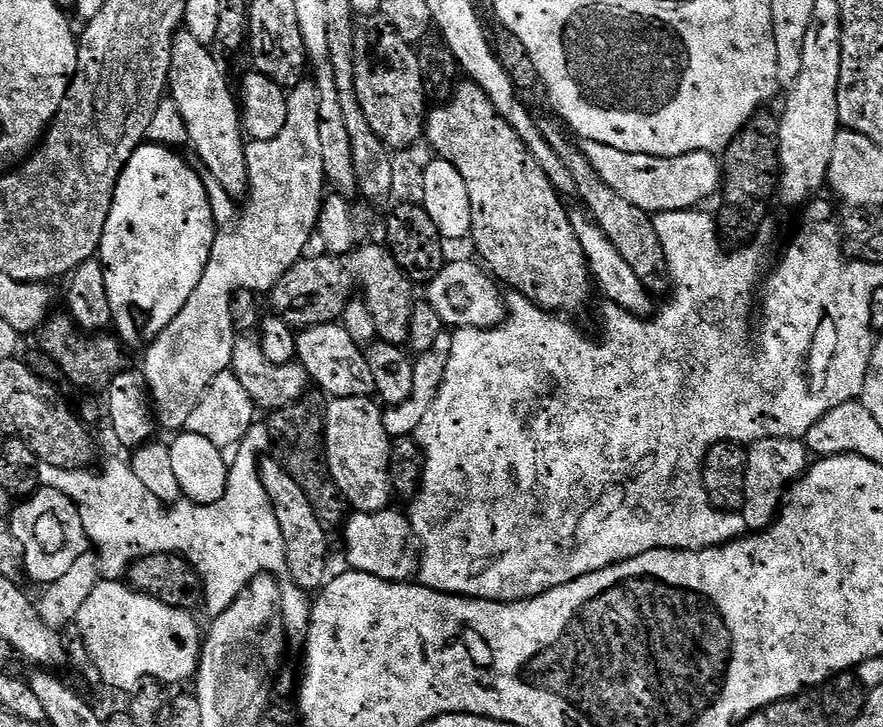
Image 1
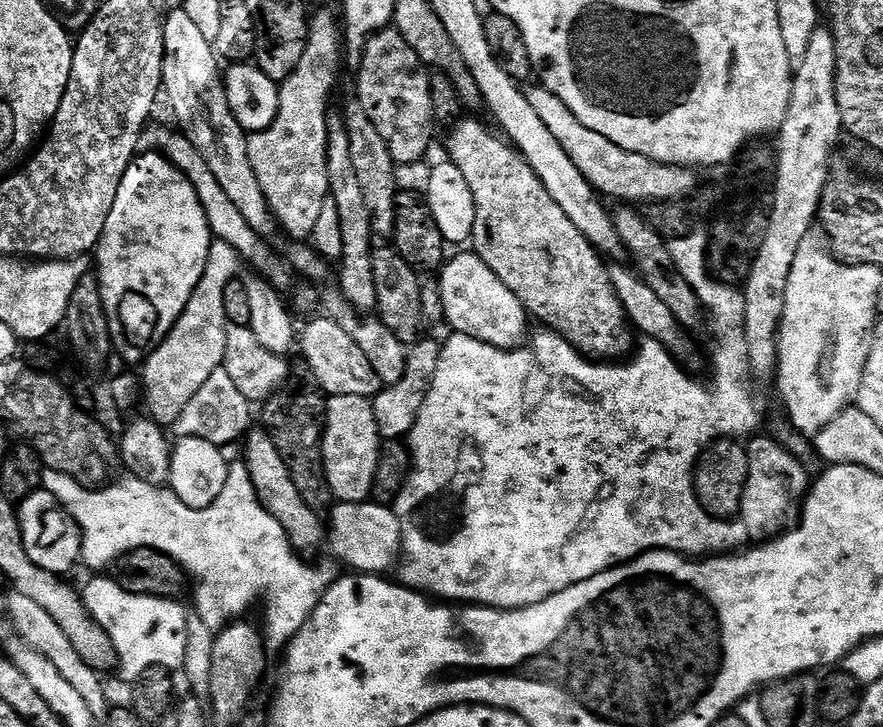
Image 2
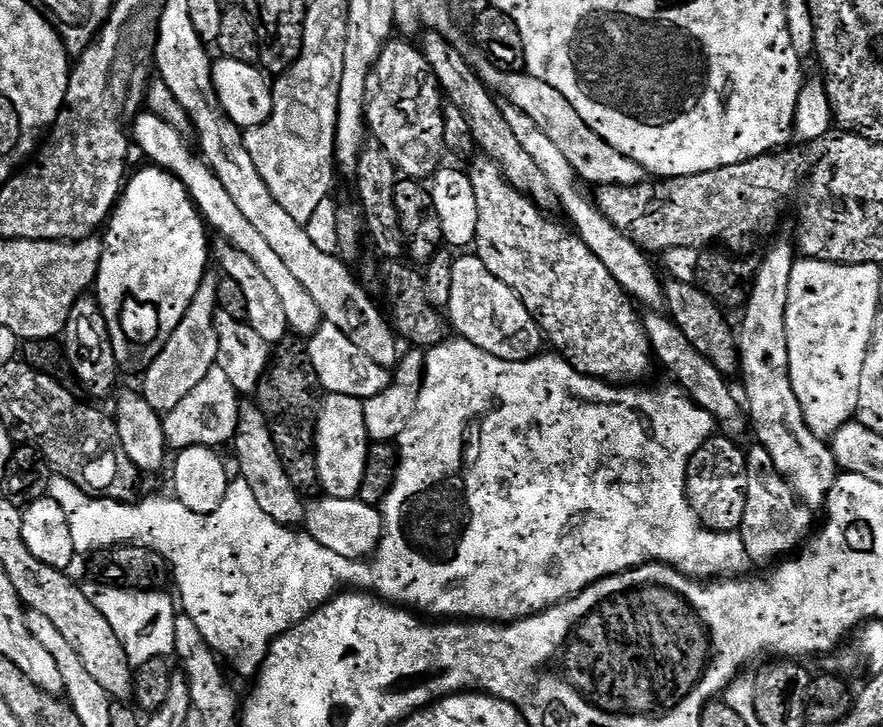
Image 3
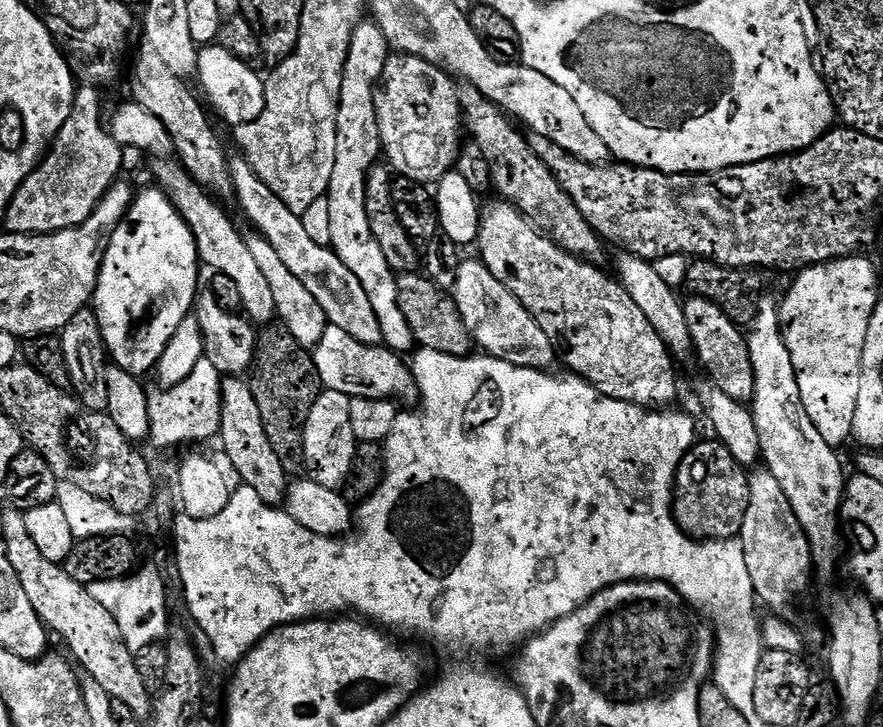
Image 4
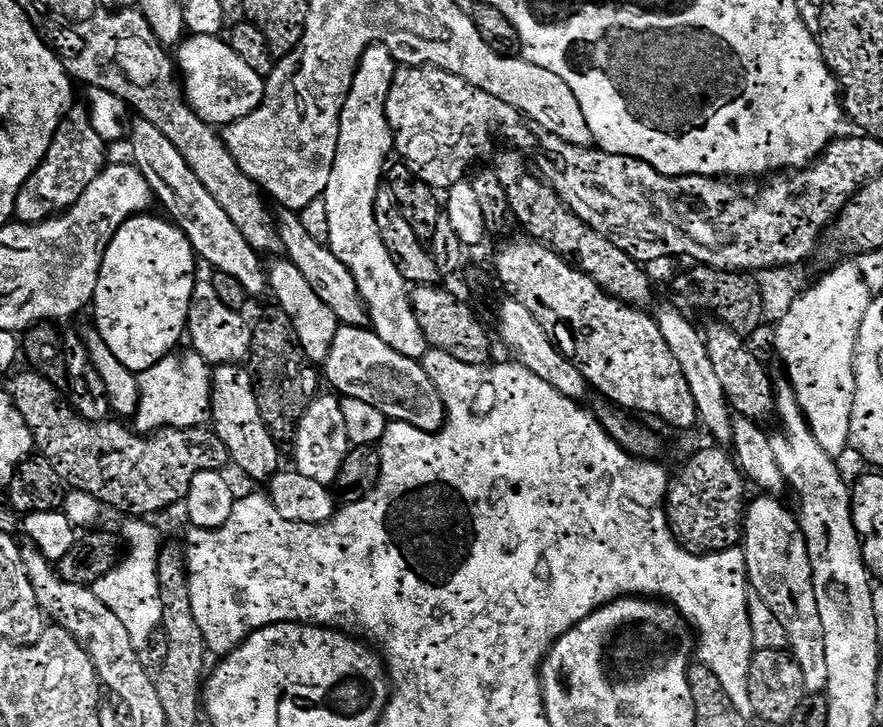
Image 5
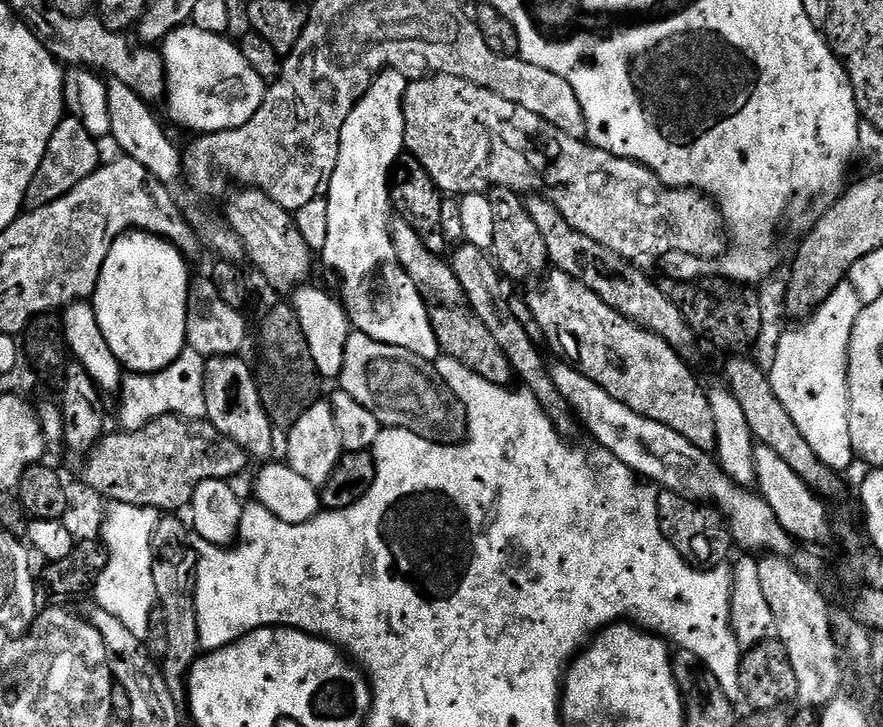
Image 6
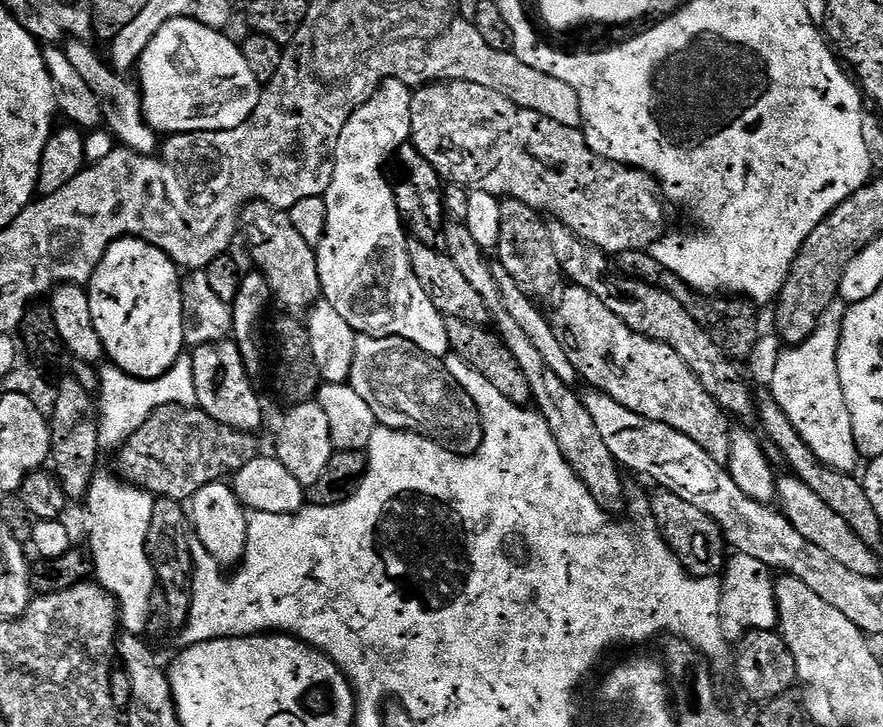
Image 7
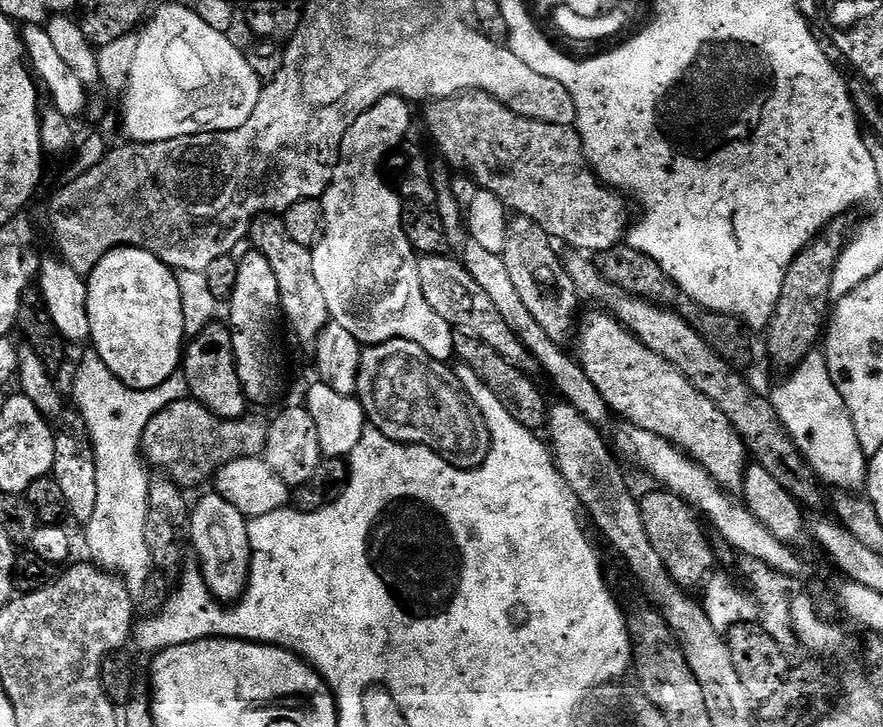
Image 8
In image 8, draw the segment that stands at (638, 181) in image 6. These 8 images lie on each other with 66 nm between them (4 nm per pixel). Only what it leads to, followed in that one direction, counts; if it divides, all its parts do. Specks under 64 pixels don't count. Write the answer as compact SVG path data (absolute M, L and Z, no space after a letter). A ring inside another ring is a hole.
M462 92L459 96L431 101L427 108L424 124L428 127L428 136L449 160L447 163L473 176L483 191L494 194L504 203L505 209L533 219L553 241L569 244L569 249L585 254L599 254L615 248L625 239L630 227L625 197L597 176L575 127L554 126L550 122L519 116L485 92Z

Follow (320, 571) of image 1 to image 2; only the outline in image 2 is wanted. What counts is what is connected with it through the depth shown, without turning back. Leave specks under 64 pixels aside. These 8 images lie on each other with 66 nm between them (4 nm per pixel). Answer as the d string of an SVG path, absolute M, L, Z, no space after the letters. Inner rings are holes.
M249 431L243 441L243 463L248 466L250 482L262 502L262 506L282 526L292 547L301 554L308 554L326 540L326 524L320 521L321 513L317 509L306 506L306 498L294 486L294 478L290 478L290 470L286 470L286 462L282 462L282 454L278 454L278 446L269 438L267 431Z

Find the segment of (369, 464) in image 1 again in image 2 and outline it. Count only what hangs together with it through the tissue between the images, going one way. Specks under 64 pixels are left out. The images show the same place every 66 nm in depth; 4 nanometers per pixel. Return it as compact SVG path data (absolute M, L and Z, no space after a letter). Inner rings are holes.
M358 394L328 396L324 406L324 473L333 497L346 504L363 504L373 495L380 465L382 437L374 403Z

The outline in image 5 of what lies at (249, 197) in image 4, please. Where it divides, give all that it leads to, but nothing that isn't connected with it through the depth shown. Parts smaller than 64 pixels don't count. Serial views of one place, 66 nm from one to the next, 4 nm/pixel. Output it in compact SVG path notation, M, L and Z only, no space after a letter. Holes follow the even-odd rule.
M291 210L279 213L278 227L280 230L280 242L287 259L292 261L298 270L302 270L302 278L314 286L314 294L334 310L337 321L341 325L350 328L363 328L369 323L368 309L364 306L364 300L360 296L358 286L354 282L354 274L336 257L332 249L320 244L310 234L306 234L306 226L302 226L299 215Z

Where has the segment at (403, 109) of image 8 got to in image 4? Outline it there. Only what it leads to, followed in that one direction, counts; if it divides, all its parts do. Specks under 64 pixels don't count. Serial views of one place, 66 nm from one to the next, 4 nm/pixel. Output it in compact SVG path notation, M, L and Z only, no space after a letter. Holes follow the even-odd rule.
M379 23L361 24L348 51L348 65L344 67L338 110L338 150L326 199L330 202L332 251L354 273L358 282L362 282L362 290L366 290L366 298L370 298L374 314L378 314L384 344L397 354L405 354L417 347L416 338L410 330L410 322L406 322L406 314L402 314L400 291L396 285L397 273L392 271L390 262L386 262L378 241L374 239L366 210L368 174L377 167L379 160L376 159L382 156L380 126L376 121L376 97L389 59L390 45L383 27Z

